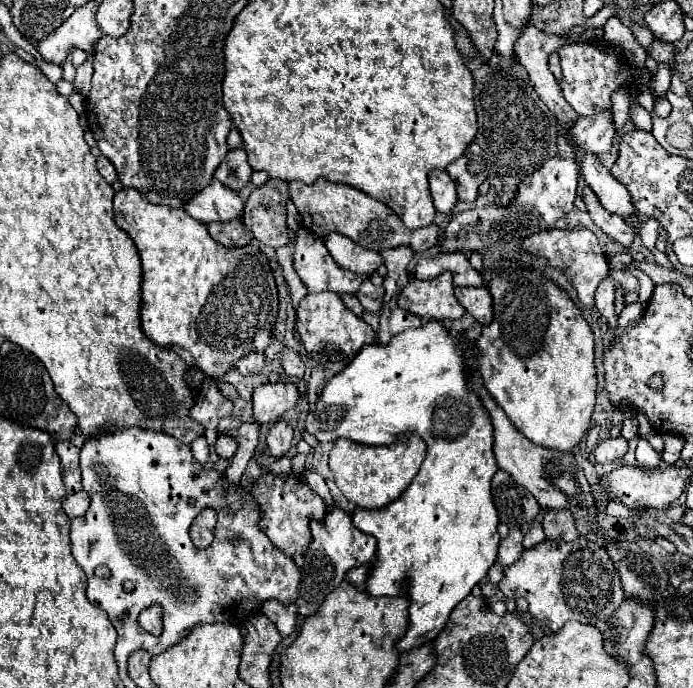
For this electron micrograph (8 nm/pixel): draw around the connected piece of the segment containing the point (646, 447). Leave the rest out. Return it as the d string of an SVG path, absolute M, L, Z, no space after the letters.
M640 437L636 447L636 461L642 469L656 469L660 463L660 455L646 439Z

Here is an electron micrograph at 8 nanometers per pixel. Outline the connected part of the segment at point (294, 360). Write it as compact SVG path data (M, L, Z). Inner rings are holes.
M284 347L282 349L282 359L280 359L282 367L284 367L284 373L290 377L290 379L302 379L304 377L304 361L302 357L290 349L290 347Z

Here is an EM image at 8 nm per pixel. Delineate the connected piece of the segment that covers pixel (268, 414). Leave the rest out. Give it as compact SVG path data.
M292 381L264 383L252 393L252 409L256 423L274 423L282 419L284 411L292 409L300 399L300 393Z

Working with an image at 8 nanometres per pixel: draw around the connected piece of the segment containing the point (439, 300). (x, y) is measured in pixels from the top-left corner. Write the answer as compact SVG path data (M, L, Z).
M444 271L432 281L410 279L400 291L398 305L416 313L424 321L428 319L460 319L464 315L462 305L454 297L452 273Z

